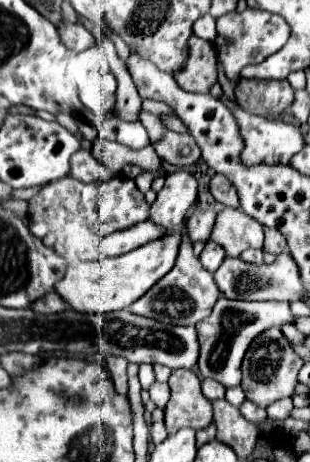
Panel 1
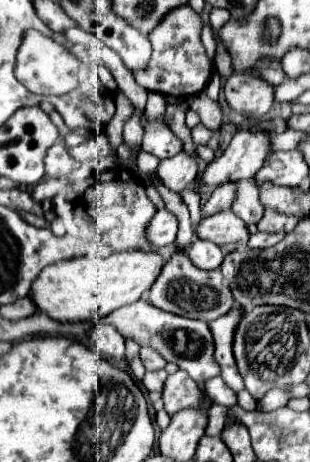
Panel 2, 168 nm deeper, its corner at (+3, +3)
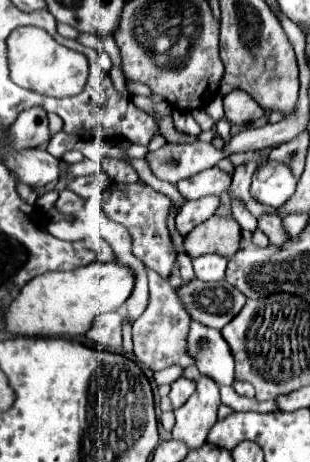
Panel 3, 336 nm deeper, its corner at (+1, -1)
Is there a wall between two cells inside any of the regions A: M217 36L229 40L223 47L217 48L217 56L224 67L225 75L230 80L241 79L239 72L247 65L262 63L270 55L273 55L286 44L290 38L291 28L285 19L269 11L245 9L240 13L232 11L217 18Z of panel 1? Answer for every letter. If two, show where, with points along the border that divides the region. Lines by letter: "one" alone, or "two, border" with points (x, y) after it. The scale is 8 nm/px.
A: one

